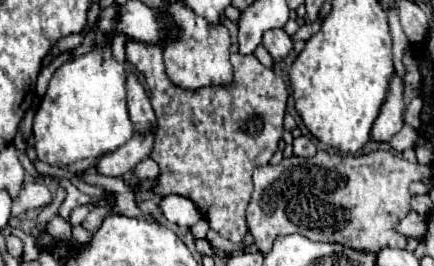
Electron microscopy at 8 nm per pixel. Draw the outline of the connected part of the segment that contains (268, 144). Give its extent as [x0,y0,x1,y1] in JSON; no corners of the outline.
[126,42,288,242]

